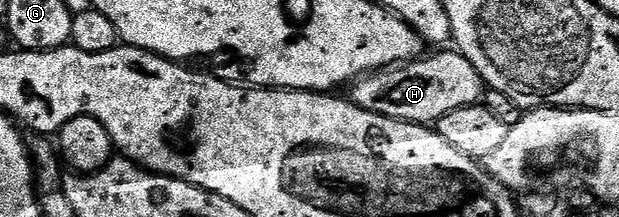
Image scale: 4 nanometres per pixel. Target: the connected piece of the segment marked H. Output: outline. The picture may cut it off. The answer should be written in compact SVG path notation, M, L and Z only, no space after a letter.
M448 50L437 51L440 52L437 56L428 54L423 58L409 60L407 64L381 68L379 72L373 72L355 81L351 85L352 103L374 114L425 126L435 125L436 121L442 118L442 114L450 114L450 110L477 103L481 99L480 75L459 51L444 51Z

